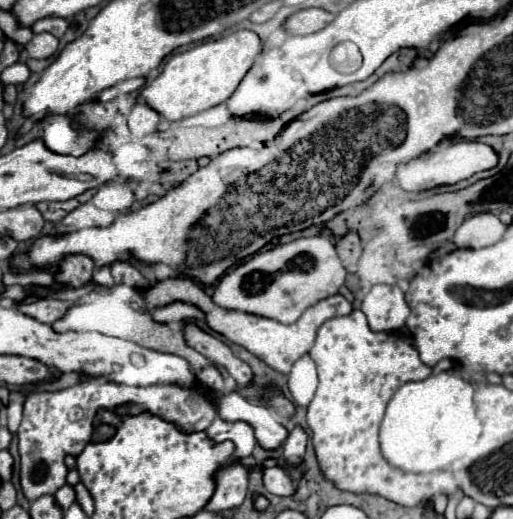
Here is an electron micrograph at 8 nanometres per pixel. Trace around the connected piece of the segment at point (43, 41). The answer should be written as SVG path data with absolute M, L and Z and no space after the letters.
M39 33L27 43L27 53L31 59L49 59L57 51L57 43L57 37L51 33Z

